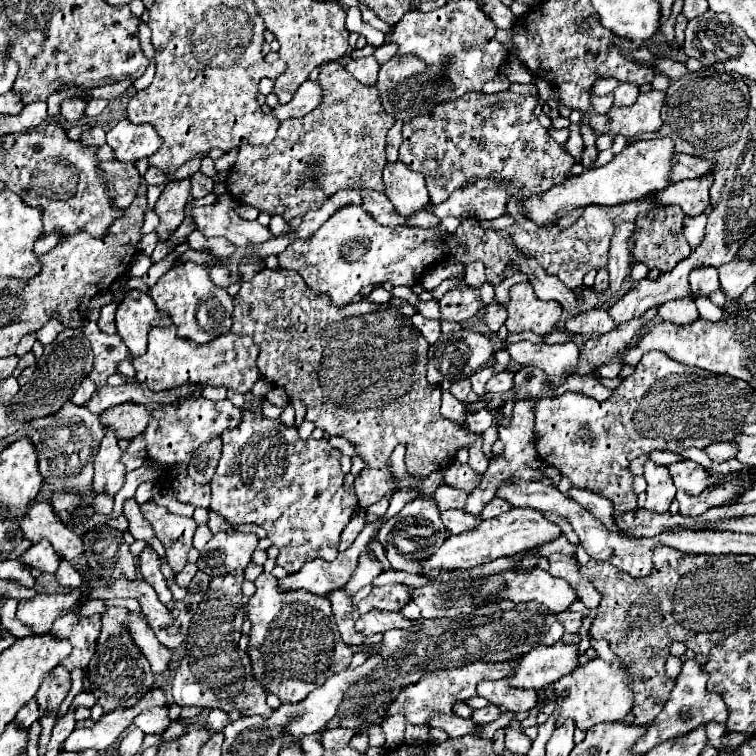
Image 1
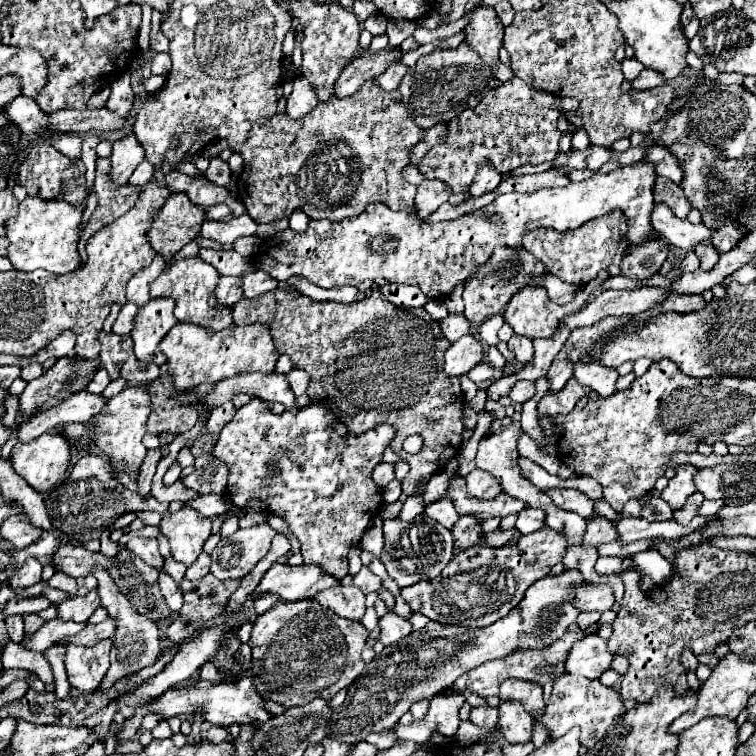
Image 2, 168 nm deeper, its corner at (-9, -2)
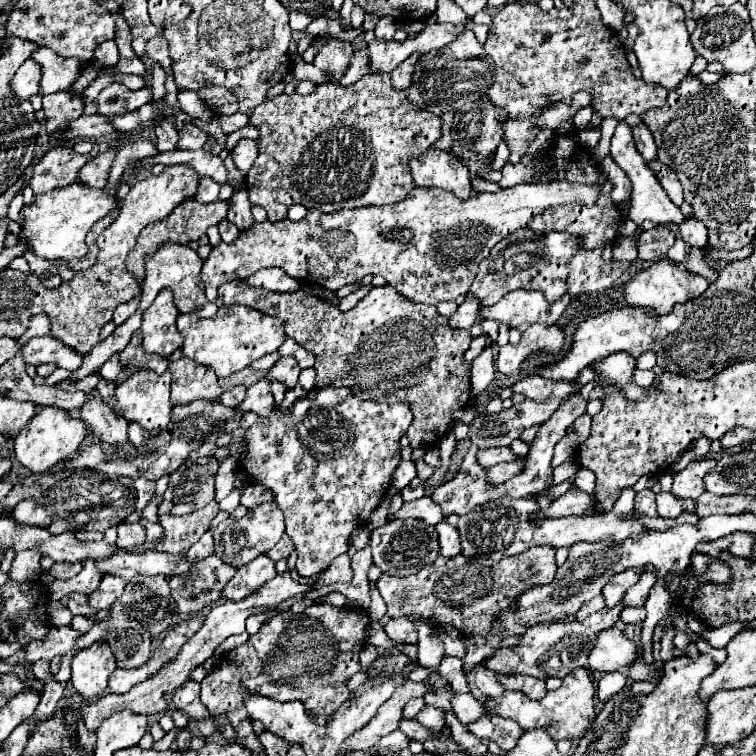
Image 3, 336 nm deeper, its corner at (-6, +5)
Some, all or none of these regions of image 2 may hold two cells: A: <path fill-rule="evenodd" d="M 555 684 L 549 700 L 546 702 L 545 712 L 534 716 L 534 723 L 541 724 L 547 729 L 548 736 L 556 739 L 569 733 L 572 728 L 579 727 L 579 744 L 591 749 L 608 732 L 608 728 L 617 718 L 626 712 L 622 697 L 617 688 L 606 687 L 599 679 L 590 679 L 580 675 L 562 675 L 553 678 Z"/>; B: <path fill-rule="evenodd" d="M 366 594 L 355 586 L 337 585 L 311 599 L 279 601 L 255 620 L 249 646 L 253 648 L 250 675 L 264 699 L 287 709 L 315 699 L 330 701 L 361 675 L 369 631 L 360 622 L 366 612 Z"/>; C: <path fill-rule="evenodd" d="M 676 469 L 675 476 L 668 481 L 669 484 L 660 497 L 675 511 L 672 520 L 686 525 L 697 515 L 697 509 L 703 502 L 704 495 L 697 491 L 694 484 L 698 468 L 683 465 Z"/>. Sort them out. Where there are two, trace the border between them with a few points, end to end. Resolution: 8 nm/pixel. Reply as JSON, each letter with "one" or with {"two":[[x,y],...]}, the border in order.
{"A":"one","B":{"two":[[309,599],[332,609],[342,617],[359,621]]},"C":{"two":[[696,491],[682,506],[674,510]]}}

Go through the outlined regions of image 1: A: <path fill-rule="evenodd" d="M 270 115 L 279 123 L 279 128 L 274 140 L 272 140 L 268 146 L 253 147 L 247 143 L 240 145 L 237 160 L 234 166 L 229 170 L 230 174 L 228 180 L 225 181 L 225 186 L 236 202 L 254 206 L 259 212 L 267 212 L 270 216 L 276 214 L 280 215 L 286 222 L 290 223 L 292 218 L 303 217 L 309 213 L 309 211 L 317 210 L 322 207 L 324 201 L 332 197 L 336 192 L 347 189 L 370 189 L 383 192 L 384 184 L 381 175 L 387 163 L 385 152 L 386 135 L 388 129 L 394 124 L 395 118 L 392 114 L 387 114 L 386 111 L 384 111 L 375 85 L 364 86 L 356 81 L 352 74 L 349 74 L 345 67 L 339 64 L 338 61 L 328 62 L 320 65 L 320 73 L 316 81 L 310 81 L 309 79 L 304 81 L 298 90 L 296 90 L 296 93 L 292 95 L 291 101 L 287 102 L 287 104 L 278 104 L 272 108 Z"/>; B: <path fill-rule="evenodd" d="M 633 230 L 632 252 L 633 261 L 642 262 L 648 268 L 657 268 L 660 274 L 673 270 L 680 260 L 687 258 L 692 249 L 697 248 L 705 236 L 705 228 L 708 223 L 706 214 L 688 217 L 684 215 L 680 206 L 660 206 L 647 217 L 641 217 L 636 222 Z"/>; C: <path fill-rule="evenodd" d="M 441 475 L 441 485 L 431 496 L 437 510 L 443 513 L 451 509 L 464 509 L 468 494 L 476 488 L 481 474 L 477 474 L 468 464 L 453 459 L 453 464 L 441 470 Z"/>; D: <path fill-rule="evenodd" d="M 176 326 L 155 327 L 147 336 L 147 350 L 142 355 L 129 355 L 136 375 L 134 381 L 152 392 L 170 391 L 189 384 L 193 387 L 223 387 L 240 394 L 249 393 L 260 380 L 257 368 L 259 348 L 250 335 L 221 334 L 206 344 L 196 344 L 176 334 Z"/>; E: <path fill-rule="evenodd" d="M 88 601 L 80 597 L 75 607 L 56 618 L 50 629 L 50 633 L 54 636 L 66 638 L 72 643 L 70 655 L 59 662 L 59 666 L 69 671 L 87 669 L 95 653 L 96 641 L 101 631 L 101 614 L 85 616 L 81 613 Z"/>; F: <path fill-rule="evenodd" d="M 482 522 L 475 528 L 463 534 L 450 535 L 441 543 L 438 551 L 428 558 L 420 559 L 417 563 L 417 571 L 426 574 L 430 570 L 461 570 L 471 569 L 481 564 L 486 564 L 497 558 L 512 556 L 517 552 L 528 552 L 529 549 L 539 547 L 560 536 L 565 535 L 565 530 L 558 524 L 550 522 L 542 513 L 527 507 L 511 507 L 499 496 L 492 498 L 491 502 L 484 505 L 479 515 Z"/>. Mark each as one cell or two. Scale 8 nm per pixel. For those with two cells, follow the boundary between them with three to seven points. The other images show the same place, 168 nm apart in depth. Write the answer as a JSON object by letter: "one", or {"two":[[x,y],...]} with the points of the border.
{"A":{"two":[[317,81],[320,88],[320,98],[317,104],[300,117],[289,117],[279,123]]},"B":{"two":[[685,216],[682,220],[682,233],[687,243],[693,248]]},"C":{"two":[[441,485],[464,489],[468,493]]},"D":"one","E":"one","F":{"two":[[511,509],[503,511],[497,517],[482,520]]}}

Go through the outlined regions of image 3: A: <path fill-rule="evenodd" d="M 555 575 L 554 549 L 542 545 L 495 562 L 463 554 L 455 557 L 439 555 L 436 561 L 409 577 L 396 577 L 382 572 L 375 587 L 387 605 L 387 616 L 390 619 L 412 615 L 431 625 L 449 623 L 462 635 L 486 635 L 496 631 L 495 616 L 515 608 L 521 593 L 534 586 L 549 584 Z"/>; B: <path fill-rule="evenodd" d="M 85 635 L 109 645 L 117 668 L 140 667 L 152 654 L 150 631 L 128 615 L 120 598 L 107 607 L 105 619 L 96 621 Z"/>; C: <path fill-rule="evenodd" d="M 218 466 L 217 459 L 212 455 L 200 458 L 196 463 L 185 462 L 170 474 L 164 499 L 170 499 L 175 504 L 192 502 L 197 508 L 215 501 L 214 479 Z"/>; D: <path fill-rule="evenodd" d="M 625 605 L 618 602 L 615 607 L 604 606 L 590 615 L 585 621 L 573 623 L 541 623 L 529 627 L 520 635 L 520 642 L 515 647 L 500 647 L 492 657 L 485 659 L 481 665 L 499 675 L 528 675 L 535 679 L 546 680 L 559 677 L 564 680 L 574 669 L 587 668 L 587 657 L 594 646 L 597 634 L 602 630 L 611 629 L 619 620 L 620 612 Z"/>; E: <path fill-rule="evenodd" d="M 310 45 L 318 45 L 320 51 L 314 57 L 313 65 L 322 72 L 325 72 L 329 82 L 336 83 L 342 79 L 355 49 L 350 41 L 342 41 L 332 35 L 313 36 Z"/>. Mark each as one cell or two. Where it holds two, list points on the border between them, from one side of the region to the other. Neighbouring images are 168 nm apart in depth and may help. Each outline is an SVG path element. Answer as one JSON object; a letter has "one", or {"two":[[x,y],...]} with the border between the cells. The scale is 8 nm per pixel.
{"A":"one","B":"one","C":"one","D":"one","E":"one"}

